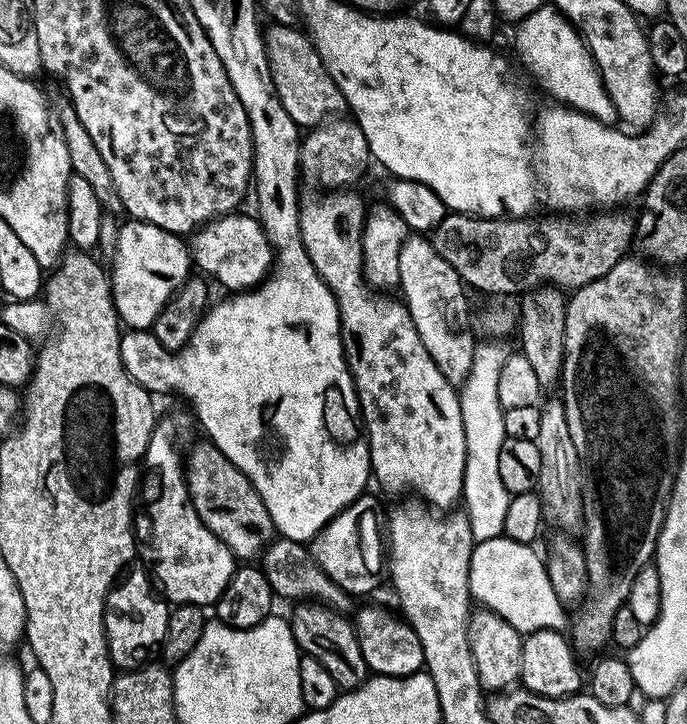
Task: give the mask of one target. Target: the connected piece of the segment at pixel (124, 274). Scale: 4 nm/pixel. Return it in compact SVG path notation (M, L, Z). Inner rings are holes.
M125 219L119 225L116 252L110 257L110 279L112 281L112 301L116 307L116 315L120 317L121 325L128 330L151 329L154 318L166 306L166 302L176 295L176 291L188 279L194 265L190 248L184 244L175 232L167 232L145 220Z

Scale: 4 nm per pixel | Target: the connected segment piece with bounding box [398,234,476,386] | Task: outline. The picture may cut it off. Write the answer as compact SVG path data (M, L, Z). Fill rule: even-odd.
M409 234L406 238L398 254L398 270L398 288L404 291L402 303L408 308L422 344L434 358L442 376L454 386L462 385L472 366L476 340L450 326L449 320L455 318L460 308L460 299L466 293L466 285L458 270L454 270L454 266L450 266L450 262L446 262L446 258L434 250L431 239L424 234Z

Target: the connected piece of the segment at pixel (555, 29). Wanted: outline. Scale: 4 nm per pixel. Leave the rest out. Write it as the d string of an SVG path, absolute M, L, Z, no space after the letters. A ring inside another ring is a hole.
M545 6L540 9L538 18L521 20L515 25L515 28L516 48L520 51L521 62L532 71L533 78L552 95L551 99L566 108L585 112L588 116L596 116L598 112L596 110L596 88L598 92L596 63L583 36L576 31L576 27L568 21L568 18L556 8Z

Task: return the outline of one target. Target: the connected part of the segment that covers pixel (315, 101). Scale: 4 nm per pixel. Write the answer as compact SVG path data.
M272 24L269 29L264 37L264 45L268 51L274 90L278 92L282 106L286 106L286 114L290 114L290 118L294 118L301 129L311 130L317 124L323 124L325 120L343 113L340 111L345 111L346 105L342 94L334 78L330 78L311 36L299 27L287 28L281 24Z

